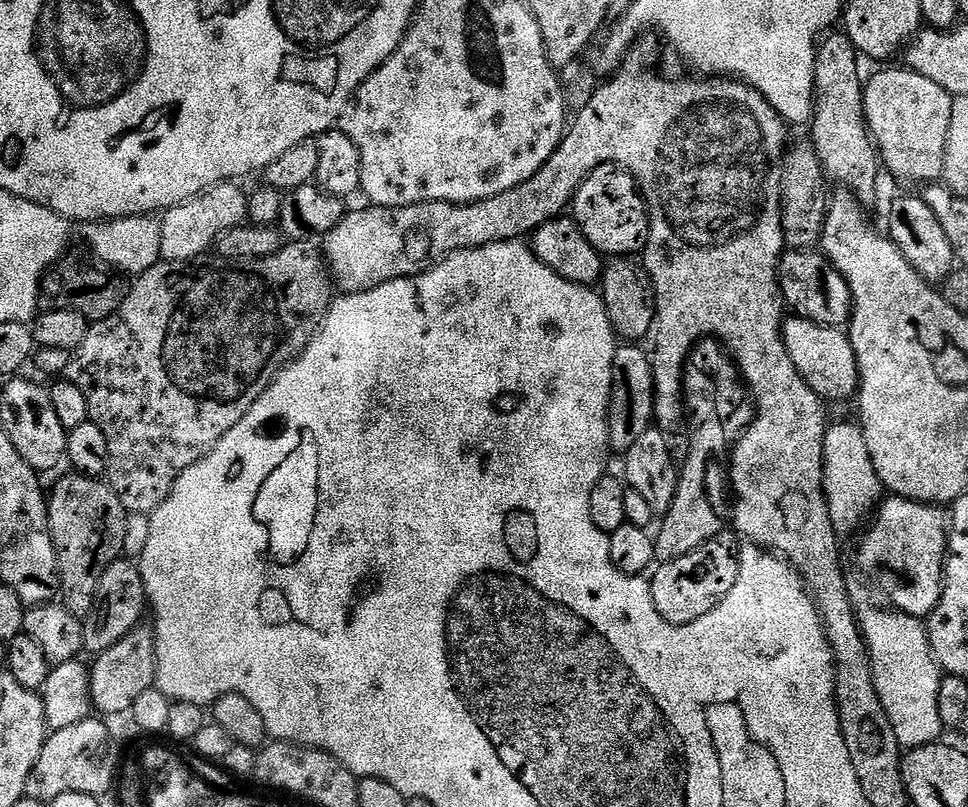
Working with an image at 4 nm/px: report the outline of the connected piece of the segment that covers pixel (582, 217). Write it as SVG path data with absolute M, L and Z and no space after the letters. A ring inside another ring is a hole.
M606 163L593 170L582 182L570 208L588 241L605 257L624 258L639 253L648 240L649 209L641 185L629 169L619 164Z

